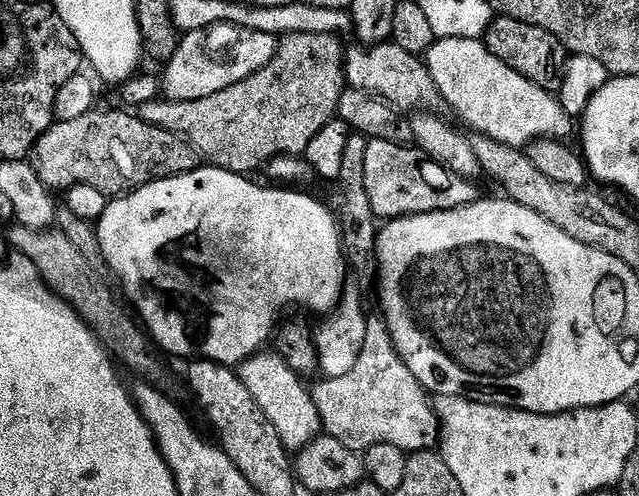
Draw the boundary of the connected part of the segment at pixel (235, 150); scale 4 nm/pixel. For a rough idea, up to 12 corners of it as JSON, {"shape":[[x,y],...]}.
{"shape":[[286,34],[255,76],[147,124],[252,175],[338,117],[346,47]]}

